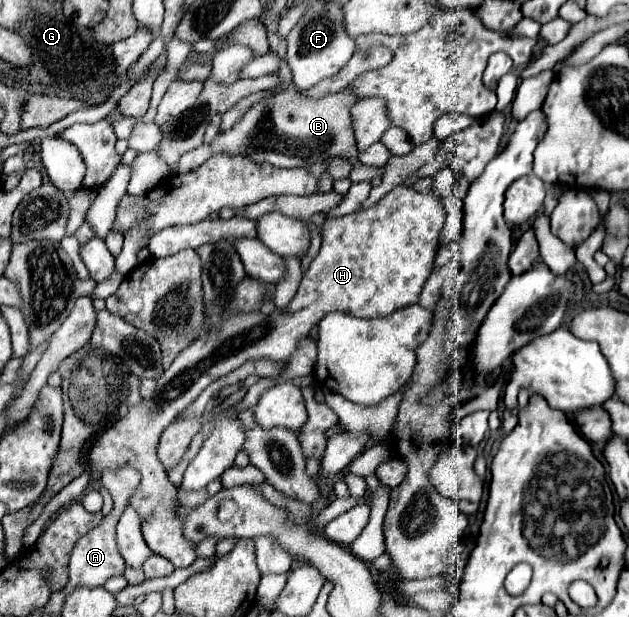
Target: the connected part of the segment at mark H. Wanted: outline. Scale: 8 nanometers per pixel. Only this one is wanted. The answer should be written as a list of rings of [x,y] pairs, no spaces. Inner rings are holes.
[[[397,185],[381,201],[377,201],[375,205],[371,205],[363,211],[343,215],[343,217],[325,219],[321,249],[319,249],[317,257],[311,261],[309,271],[303,273],[301,285],[295,293],[295,299],[289,303],[287,309],[283,309],[283,311],[275,309],[271,315],[263,315],[259,311],[255,311],[251,315],[233,315],[227,321],[223,321],[217,329],[199,337],[195,343],[185,347],[175,357],[175,361],[171,363],[169,369],[163,371],[163,375],[157,379],[155,395],[151,399],[141,399],[135,407],[129,407],[125,417],[115,421],[109,429],[105,429],[103,433],[99,433],[93,439],[93,443],[89,445],[89,449],[85,453],[87,465],[93,471],[105,473],[105,471],[117,469],[121,465],[131,465],[141,473],[141,481],[139,481],[137,489],[133,491],[129,505],[139,513],[139,517],[143,521],[143,527],[141,527],[143,537],[155,555],[169,559],[175,567],[189,567],[197,559],[195,545],[187,543],[187,539],[183,539],[183,529],[181,529],[183,525],[175,515],[175,511],[179,507],[177,487],[167,479],[167,471],[157,457],[159,437],[165,431],[165,427],[183,409],[187,409],[201,395],[201,391],[205,387],[209,387],[215,379],[231,373],[247,359],[287,361],[297,351],[299,341],[303,337],[307,337],[311,327],[317,325],[327,313],[343,311],[343,313],[349,313],[355,317],[371,319],[371,317],[389,315],[389,313],[397,311],[399,307],[407,307],[411,303],[417,303],[419,293],[421,293],[427,277],[433,271],[433,263],[435,263],[435,255],[437,255],[437,247],[439,247],[439,235],[441,235],[445,220],[446,211],[443,209],[443,205],[431,193],[419,193],[413,187],[405,187],[405,185]]]

